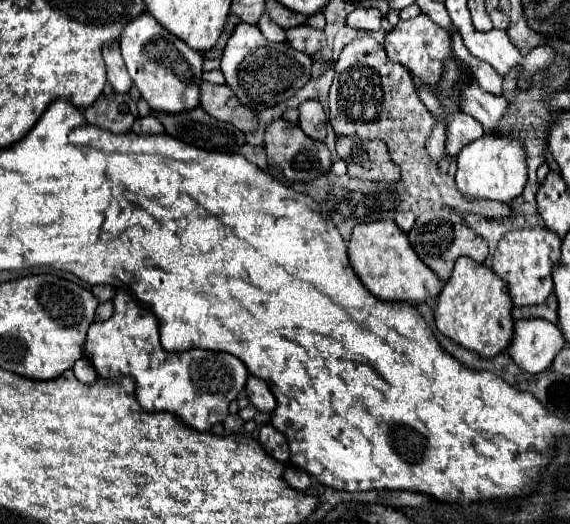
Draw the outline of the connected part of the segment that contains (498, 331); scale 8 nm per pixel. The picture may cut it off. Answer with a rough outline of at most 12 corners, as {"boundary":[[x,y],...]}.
{"boundary":[[457,259],[437,299],[445,337],[489,359],[515,323],[507,283]]}

